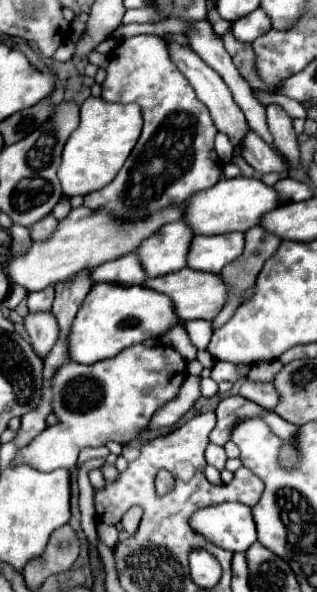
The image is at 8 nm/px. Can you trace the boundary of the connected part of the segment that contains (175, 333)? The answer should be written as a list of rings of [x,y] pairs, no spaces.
[[[175,324],[175,326],[171,326],[165,334],[161,334],[161,338],[159,338],[165,346],[171,346],[171,348],[175,348],[185,360],[193,360],[195,358],[195,354],[197,354],[197,348],[191,344],[191,340],[189,340],[189,334],[185,332],[185,328],[183,328],[183,324]]]

